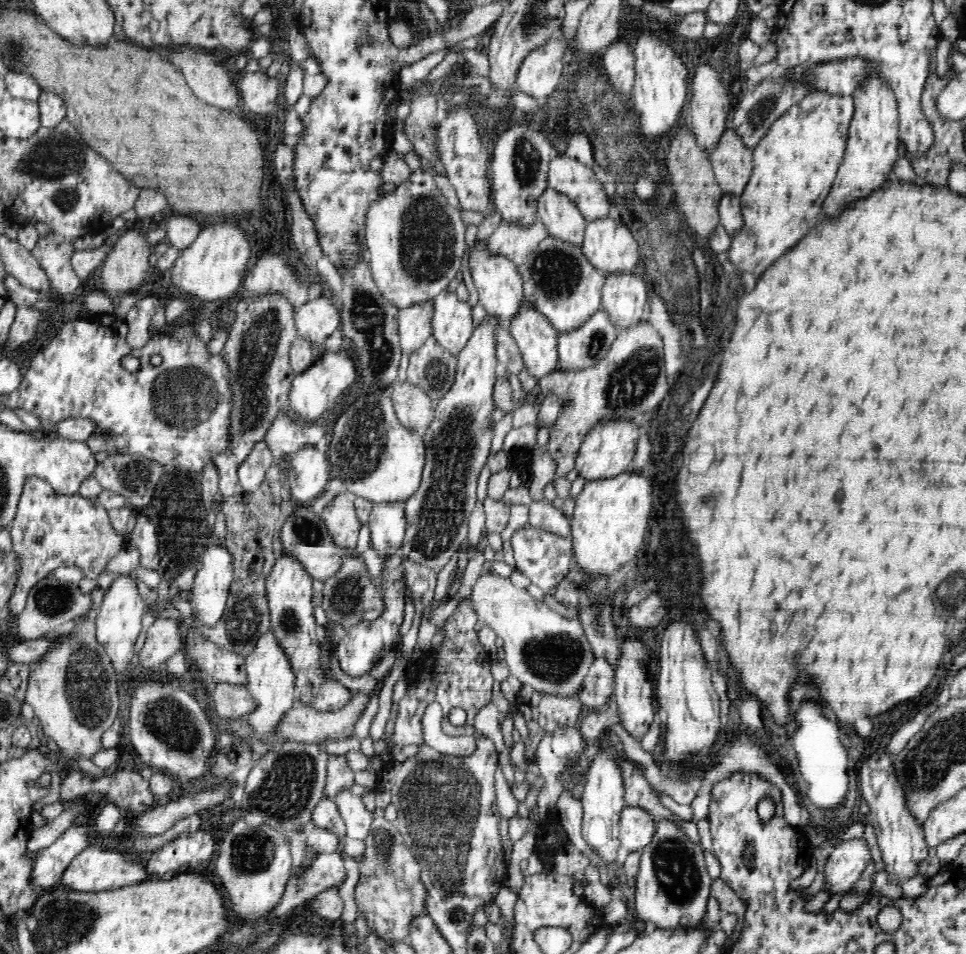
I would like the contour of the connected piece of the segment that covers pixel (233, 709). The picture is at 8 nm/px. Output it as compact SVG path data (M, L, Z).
M218 682L210 695L221 718L235 719L255 707L246 686Z

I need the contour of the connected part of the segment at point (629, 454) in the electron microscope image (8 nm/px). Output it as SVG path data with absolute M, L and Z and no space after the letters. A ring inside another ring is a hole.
M614 420L614 422L598 422L585 436L578 456L575 458L575 469L578 476L590 480L602 480L620 475L629 470L637 450L638 426L636 420Z

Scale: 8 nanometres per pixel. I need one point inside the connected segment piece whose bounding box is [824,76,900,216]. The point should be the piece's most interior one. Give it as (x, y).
(871, 150)

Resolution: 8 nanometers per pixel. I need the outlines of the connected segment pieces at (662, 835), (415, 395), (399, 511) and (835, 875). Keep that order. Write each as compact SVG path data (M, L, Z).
M672 820L658 826L652 843L640 851L639 874L635 885L635 908L641 922L654 924L656 928L663 930L677 930L686 932L704 925L702 918L706 912L706 903L710 896L710 878L704 862L701 846L694 844L684 833L684 830L672 822Z
M410 383L393 384L388 392L398 422L424 436L435 416L433 401L420 387Z
M405 502L373 503L368 518L370 542L382 560L400 551L403 544L407 520Z
M854 838L839 844L830 851L826 863L826 886L832 892L850 890L866 869L866 864L872 856L863 838Z

